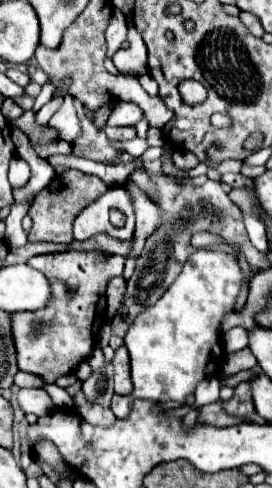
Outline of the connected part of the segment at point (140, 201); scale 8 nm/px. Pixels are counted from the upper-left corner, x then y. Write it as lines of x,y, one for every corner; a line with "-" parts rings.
125,183
125,189
131,191
131,195
133,195
133,207
135,207
135,215
137,215
137,227
135,227
137,243
135,243
135,247
141,247
145,244
145,239
163,223
163,211
133,183

